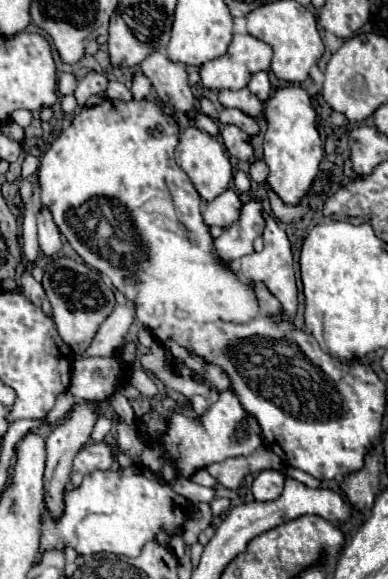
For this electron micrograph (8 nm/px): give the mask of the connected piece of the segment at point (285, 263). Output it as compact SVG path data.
M266 220L266 228L264 228L264 250L262 252L252 252L244 258L240 258L240 262L236 262L234 266L240 272L240 280L256 286L256 284L264 284L282 304L282 314L284 318L288 318L290 322L294 322L296 310L298 310L298 288L296 288L296 276L294 276L294 268L292 268L292 250L290 250L290 242L286 232L272 220Z

